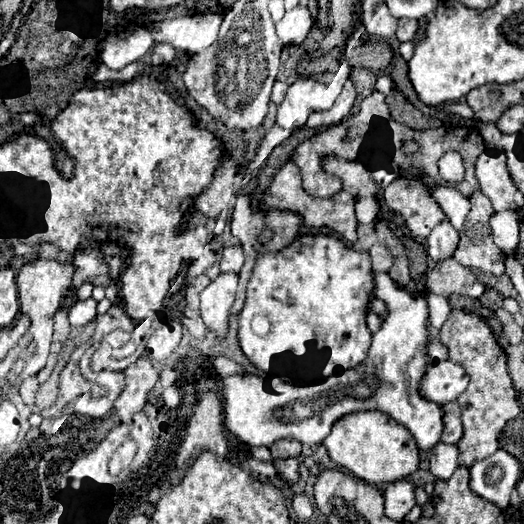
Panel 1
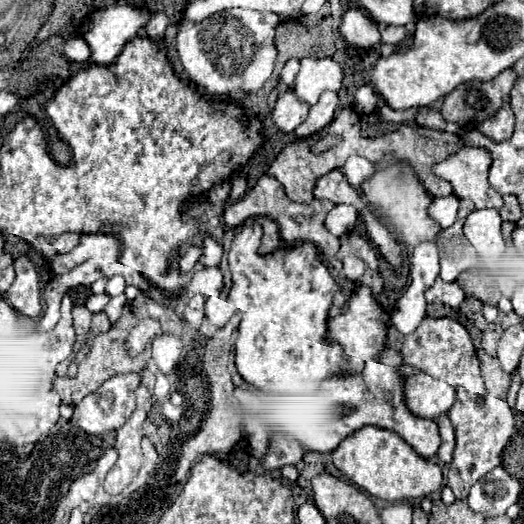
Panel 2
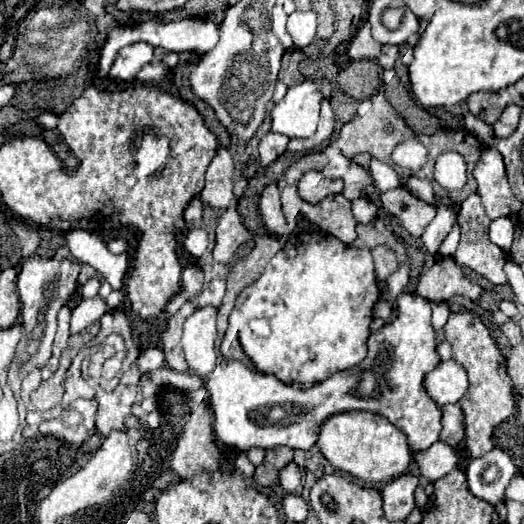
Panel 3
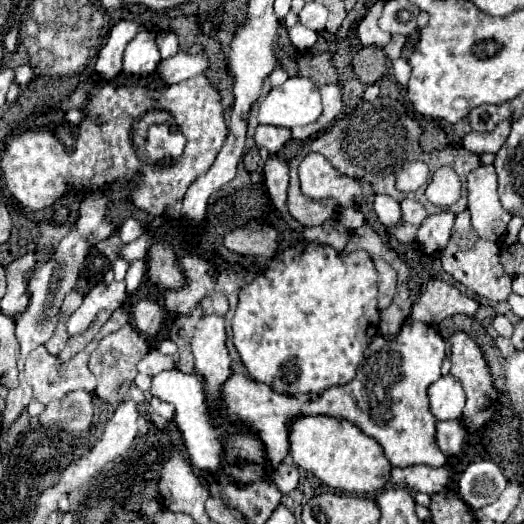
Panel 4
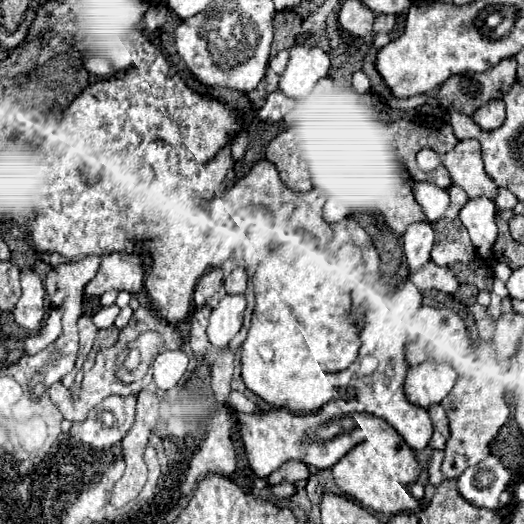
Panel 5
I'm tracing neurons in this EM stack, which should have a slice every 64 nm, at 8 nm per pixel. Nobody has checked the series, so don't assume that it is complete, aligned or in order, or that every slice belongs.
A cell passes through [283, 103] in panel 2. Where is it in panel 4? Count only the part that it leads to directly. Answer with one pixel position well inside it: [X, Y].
[273, 138]

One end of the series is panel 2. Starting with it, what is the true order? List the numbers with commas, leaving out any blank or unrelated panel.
2, 5, 1, 3, 4

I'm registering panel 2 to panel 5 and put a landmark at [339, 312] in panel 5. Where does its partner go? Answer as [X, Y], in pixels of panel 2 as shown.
[328, 318]

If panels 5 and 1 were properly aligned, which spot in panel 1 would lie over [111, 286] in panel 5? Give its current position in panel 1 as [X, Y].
[86, 282]

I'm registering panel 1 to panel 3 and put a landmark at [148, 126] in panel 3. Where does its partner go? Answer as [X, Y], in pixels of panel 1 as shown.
[145, 127]

